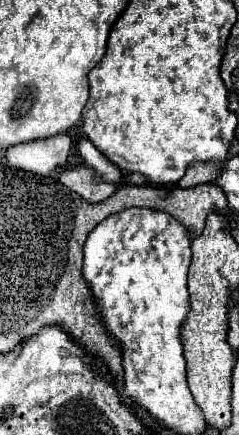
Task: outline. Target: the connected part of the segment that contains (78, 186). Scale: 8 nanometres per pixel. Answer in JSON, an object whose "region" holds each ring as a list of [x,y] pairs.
{"region":[[[87,166],[65,168],[65,170],[61,170],[59,180],[61,180],[61,184],[65,184],[73,192],[77,192],[87,202],[103,202],[119,186],[119,184],[107,184],[107,182],[99,180]]]}

